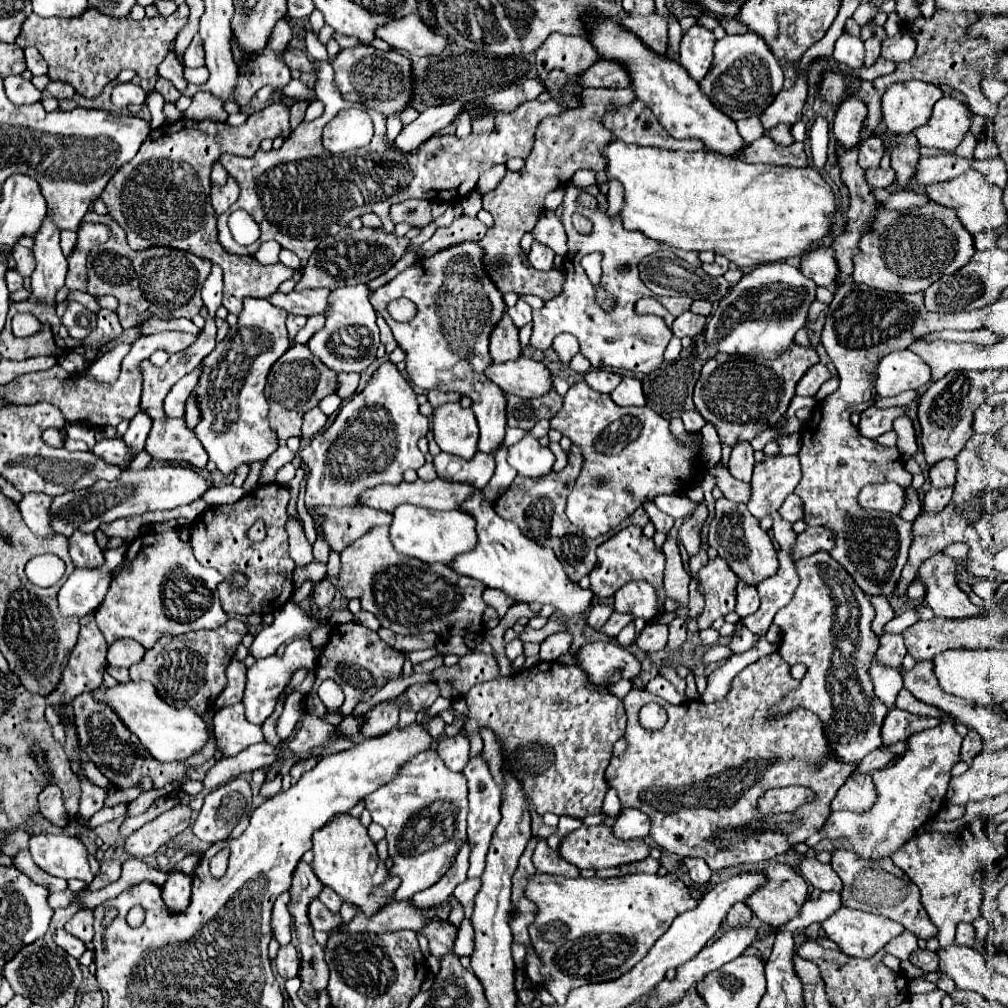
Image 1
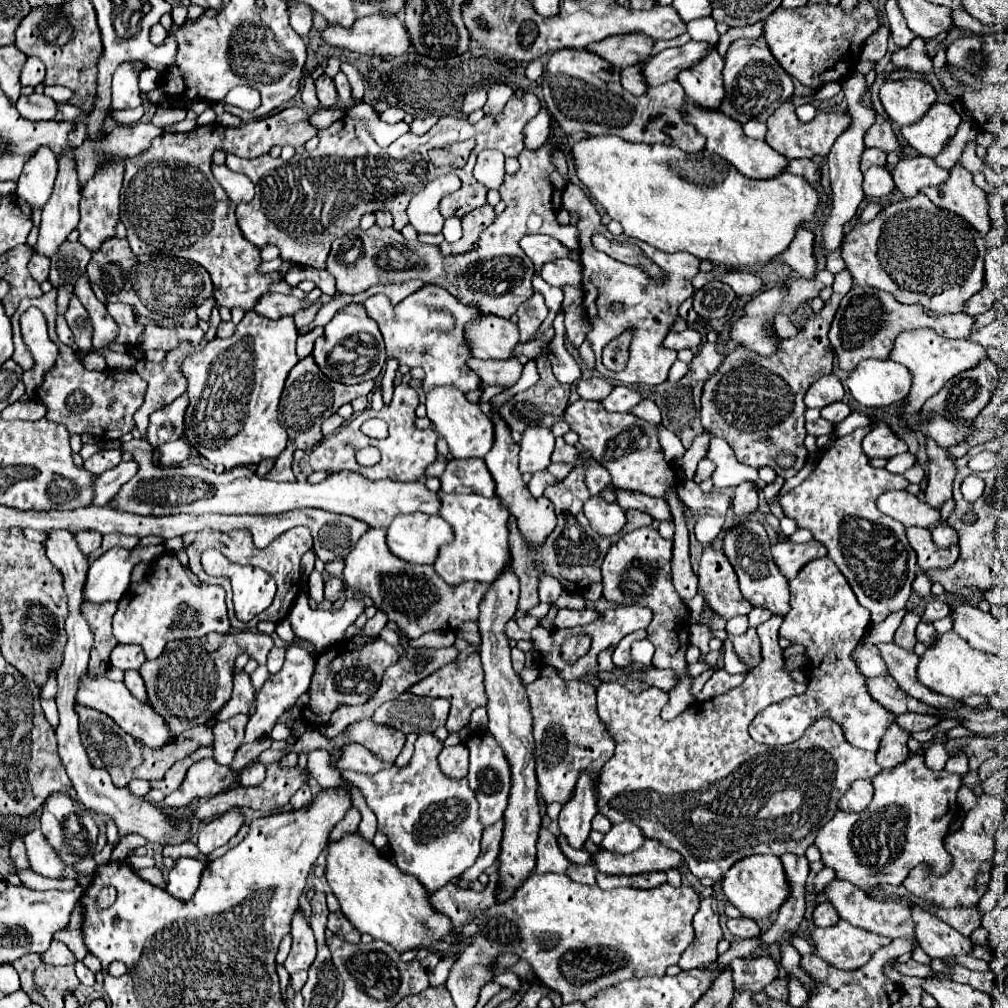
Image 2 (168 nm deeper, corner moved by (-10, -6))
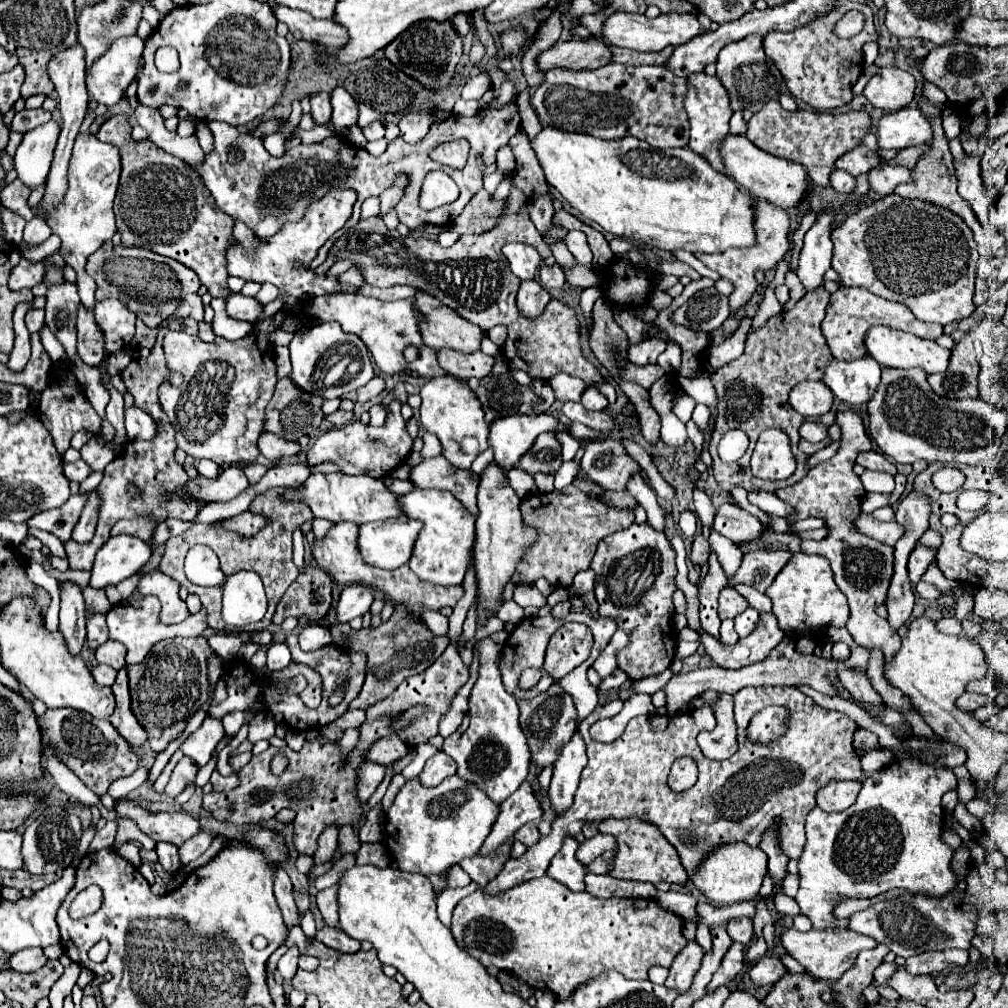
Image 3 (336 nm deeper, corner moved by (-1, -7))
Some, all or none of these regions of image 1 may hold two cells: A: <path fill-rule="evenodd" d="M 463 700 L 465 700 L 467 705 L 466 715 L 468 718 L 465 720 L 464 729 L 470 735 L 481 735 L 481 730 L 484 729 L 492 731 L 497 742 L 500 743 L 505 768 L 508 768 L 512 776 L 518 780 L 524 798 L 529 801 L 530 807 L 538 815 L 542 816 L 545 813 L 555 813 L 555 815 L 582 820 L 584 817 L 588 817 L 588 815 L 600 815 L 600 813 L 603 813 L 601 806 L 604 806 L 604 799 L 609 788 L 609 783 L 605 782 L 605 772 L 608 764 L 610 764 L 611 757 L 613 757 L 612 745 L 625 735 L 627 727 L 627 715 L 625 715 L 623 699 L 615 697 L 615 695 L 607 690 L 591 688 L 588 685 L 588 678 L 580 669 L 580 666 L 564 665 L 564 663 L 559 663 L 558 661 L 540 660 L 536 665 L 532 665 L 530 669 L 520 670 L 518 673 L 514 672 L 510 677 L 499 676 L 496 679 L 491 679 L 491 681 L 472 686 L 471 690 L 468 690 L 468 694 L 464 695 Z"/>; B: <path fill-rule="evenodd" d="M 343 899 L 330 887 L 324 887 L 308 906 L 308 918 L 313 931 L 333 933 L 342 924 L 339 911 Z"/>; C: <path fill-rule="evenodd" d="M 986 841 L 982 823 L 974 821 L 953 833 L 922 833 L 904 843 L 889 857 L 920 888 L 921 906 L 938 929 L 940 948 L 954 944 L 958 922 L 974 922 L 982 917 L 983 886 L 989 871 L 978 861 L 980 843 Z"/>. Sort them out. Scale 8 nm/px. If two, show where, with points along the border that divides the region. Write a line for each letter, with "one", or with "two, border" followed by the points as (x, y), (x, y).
A: one
B: two, border (316, 898), (330, 910), (338, 913)
C: one

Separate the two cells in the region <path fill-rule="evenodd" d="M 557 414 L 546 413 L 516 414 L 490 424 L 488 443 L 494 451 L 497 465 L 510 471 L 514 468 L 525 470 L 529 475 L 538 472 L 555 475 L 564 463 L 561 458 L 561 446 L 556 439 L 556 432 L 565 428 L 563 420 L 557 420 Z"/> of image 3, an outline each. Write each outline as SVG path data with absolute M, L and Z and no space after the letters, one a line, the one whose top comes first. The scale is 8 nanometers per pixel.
M516 414L490 424L488 443L494 451L497 465L510 471L521 458L532 450L537 437L543 433L554 433L565 428L557 414Z
M556 432L543 433L537 437L532 450L521 458L515 468L525 470L529 475L538 472L555 475L564 463L561 457L561 446L556 439Z

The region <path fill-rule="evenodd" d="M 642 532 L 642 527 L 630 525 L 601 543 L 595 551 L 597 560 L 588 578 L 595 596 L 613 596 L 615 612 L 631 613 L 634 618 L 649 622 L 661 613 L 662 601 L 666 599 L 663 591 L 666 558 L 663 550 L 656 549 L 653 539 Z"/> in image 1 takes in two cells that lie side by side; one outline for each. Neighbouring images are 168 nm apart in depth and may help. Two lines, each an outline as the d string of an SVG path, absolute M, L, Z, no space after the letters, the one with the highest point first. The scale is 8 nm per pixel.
M630 525L609 537L608 540L598 546L596 549L597 560L595 567L588 574L589 588L598 598L610 598L620 587L623 587L632 580L645 580L652 583L658 592L660 601L664 601L666 596L663 591L663 575L665 570L666 558L663 550L657 550L653 539L646 537L642 533L642 527Z
M632 580L620 587L615 594L613 609L619 613L631 613L634 618L647 622L662 611L662 601L652 583L645 580Z

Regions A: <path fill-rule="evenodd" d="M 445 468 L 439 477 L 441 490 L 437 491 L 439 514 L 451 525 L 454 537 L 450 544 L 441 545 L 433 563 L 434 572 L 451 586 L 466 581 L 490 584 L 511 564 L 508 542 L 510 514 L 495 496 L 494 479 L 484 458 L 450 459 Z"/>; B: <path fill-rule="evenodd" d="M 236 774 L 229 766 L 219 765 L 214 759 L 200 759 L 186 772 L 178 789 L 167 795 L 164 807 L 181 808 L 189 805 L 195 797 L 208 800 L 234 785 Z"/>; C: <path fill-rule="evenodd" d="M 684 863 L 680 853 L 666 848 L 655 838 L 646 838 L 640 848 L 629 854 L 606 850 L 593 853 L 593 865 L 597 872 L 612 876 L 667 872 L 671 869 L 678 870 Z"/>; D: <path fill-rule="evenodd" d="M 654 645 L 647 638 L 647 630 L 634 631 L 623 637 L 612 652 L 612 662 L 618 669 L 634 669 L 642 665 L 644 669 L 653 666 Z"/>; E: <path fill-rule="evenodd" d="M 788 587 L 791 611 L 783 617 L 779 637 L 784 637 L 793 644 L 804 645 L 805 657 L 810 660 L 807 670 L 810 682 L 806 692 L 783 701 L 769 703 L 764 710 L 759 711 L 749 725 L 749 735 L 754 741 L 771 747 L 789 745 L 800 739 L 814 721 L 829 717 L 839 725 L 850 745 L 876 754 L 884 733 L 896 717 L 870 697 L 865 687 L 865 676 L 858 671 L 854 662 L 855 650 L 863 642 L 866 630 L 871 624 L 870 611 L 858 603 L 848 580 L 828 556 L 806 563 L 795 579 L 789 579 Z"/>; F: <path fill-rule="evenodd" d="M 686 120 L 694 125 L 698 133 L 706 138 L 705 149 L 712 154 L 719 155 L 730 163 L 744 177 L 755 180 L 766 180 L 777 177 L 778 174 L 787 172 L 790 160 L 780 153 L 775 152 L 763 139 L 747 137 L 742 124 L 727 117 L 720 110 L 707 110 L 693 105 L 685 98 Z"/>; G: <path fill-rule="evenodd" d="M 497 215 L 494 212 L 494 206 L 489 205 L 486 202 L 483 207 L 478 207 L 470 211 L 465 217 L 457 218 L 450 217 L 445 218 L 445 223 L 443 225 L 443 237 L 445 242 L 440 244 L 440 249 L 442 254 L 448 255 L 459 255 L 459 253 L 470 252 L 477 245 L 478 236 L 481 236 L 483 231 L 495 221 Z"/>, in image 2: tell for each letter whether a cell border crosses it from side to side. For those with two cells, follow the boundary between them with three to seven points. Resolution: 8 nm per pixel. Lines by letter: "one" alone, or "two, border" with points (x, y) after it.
A: two, border (441, 489), (443, 492), (448, 493), (476, 493), (487, 497), (494, 496)
B: one
C: one
D: two, border (646, 638), (638, 639), (630, 646), (630, 656), (634, 665)
E: one
F: one
G: two, border (461, 218), (461, 235), (453, 242), (445, 242)

